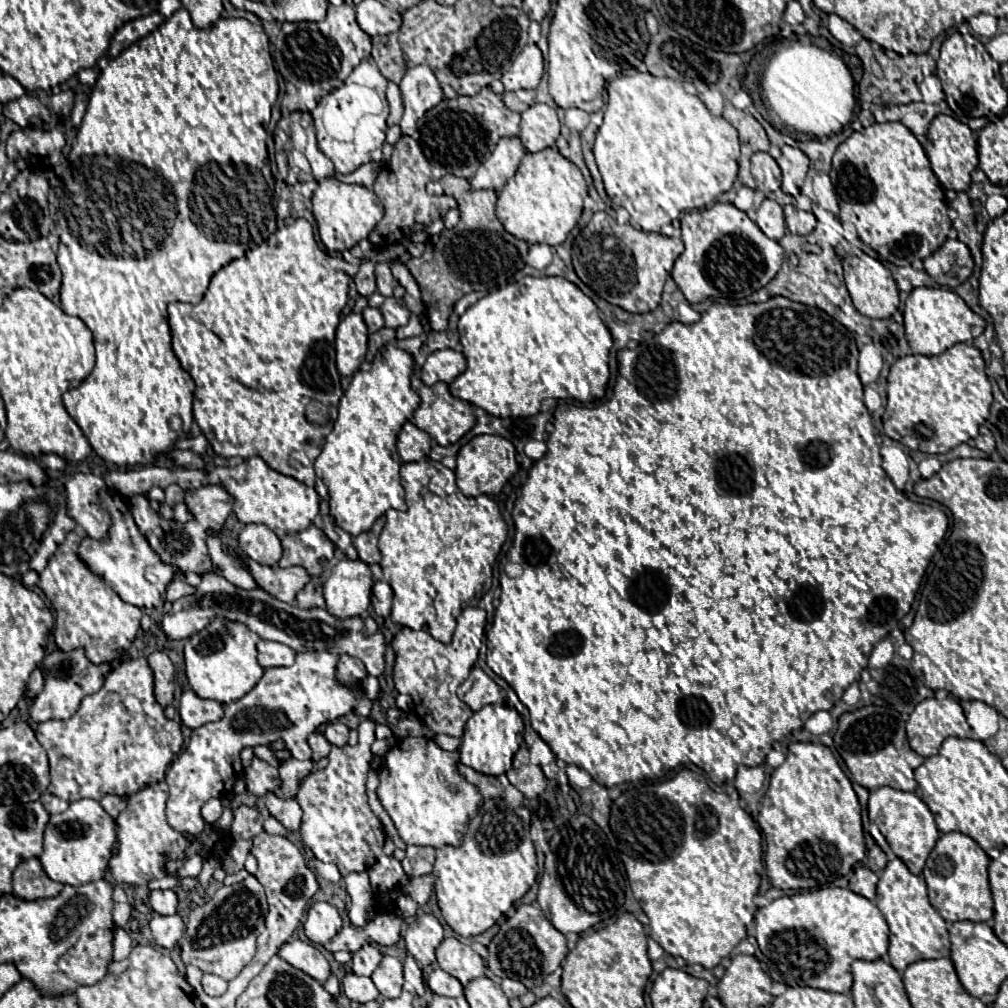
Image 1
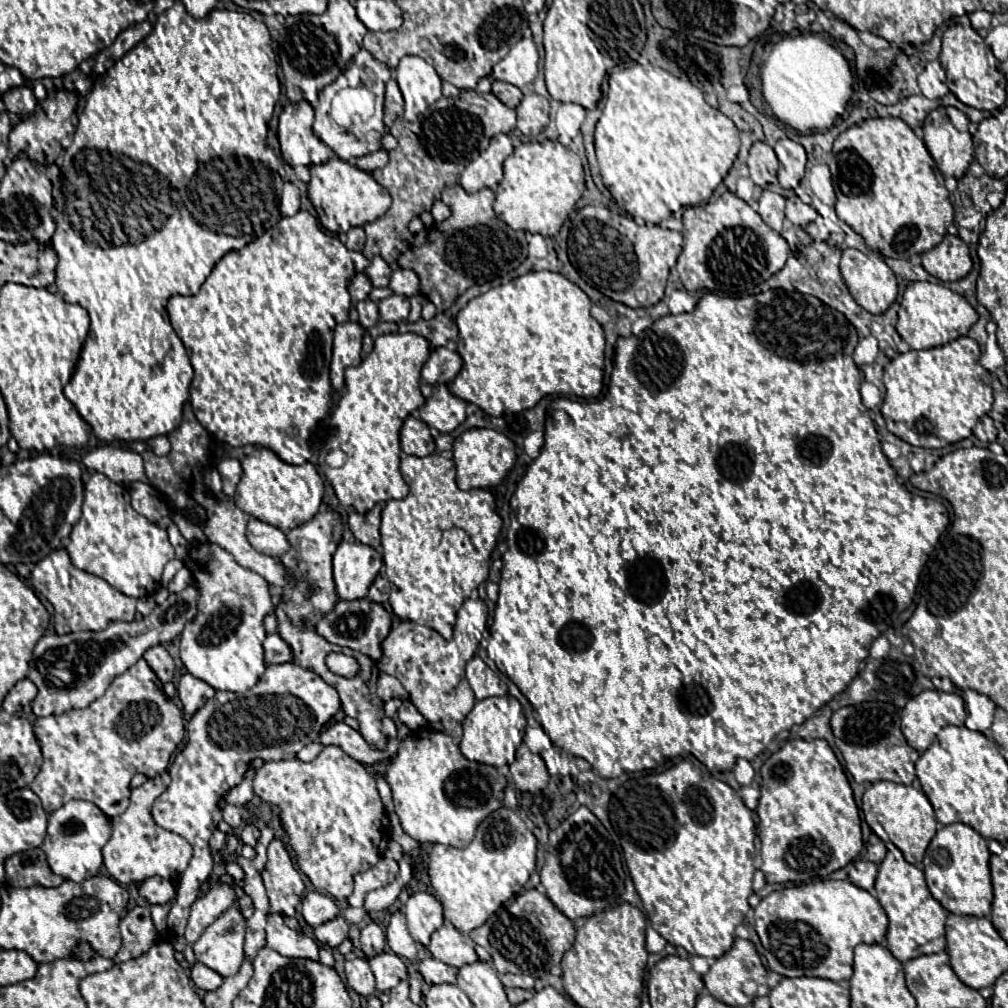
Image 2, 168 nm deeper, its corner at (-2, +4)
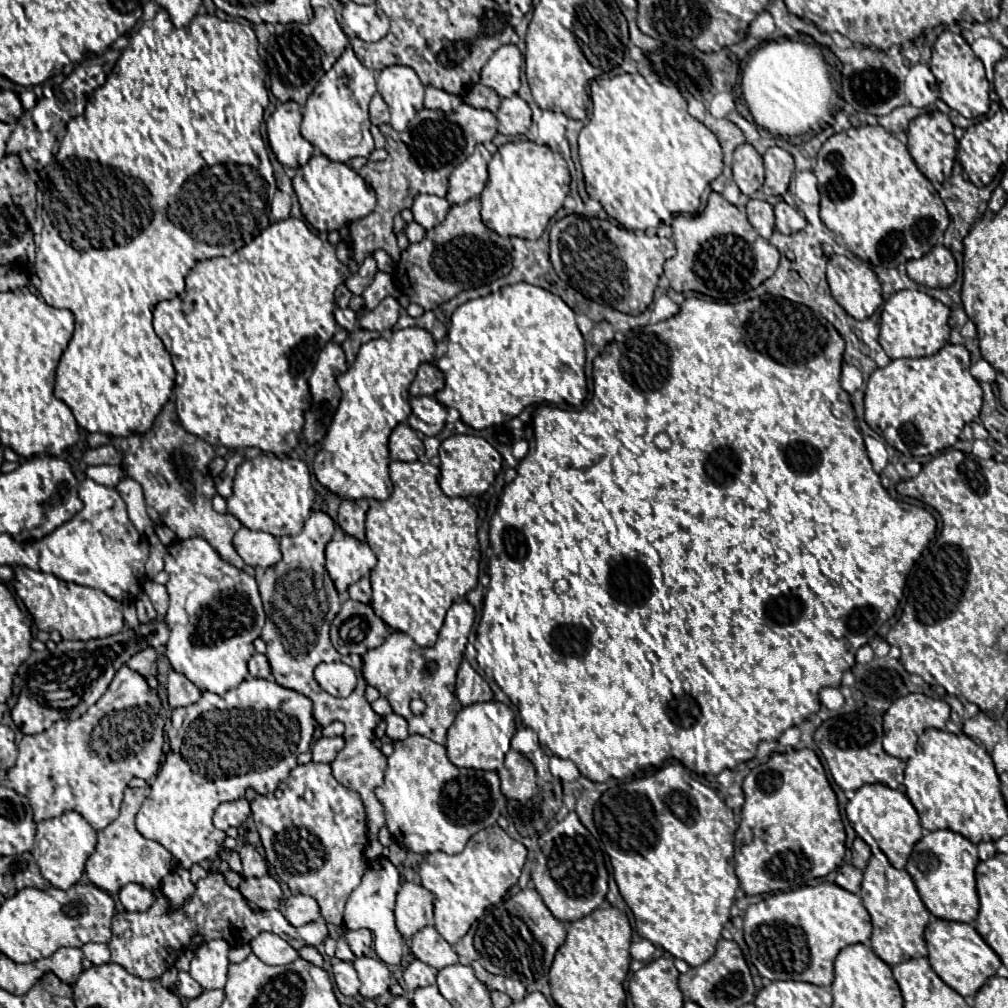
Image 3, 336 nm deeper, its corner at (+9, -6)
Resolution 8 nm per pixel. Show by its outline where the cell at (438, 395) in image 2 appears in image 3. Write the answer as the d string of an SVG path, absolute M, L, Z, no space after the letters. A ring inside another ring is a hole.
M412 397L410 407L412 413L408 417L408 425L414 431L422 431L426 437L434 437L442 431L448 415L442 403L438 403L434 397Z

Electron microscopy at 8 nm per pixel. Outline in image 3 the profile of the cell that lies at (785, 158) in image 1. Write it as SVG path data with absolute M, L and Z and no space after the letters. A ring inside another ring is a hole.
M770 147L764 153L766 167L766 187L777 196L783 196L788 191L788 183L794 173L794 159L788 151L780 147Z

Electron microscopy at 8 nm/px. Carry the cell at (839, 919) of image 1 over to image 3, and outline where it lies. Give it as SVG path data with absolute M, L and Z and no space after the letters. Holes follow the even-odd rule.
M820 883L816 887L802 887L796 891L777 891L766 896L760 903L750 905L744 915L744 939L750 949L750 959L760 977L770 981L806 981L820 987L834 983L834 959L838 953L854 943L870 945L872 923L862 899L836 883Z

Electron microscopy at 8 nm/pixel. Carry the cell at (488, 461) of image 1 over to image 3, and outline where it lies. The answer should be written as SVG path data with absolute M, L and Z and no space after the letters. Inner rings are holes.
M452 435L440 445L440 487L448 497L482 495L494 483L502 469L502 455L482 437L476 435Z

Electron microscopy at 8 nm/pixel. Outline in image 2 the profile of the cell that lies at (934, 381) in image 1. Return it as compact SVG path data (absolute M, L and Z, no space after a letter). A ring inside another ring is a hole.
M959 337L947 345L907 351L895 357L883 375L885 399L881 415L887 429L899 439L927 449L947 447L973 433L975 423L991 409L991 373L979 363L981 349L975 339Z

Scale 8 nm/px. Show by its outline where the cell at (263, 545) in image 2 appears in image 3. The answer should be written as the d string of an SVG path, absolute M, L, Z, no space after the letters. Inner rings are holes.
M246 527L234 535L234 547L238 555L252 567L266 569L276 565L282 557L276 537L264 531L250 531Z

